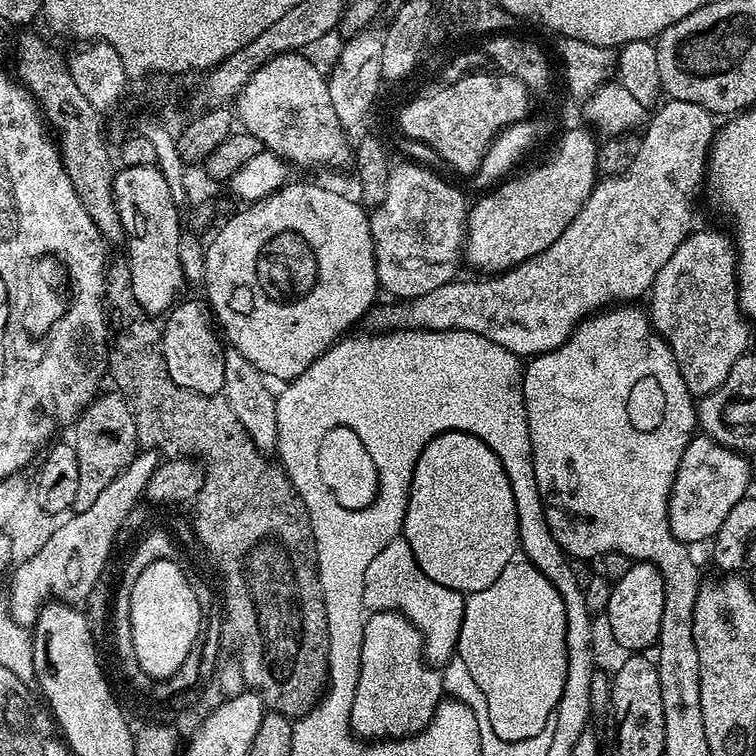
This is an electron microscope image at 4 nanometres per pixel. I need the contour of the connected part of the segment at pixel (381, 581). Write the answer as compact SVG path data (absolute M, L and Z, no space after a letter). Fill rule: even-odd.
M394 534L394 542L386 548L386 558L370 560L366 564L366 580L360 590L360 618L364 614L376 614L382 608L402 608L414 618L418 644L426 656L430 656L438 666L448 672L460 672L467 661L460 649L463 637L463 619L468 612L471 600L466 590L438 582L432 576L424 576L414 566L410 556L410 544Z

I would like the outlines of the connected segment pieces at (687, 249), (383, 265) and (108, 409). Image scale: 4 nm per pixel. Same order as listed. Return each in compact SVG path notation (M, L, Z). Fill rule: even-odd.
M716 228L693 231L658 270L646 311L656 331L670 346L688 391L699 398L710 394L730 374L730 366L749 351L750 325L740 309L733 237Z
M400 164L391 169L388 173L388 185L386 186L387 197L379 201L375 205L376 209L371 209L368 217L368 225L370 226L370 234L372 235L372 246L374 248L374 258L378 265L376 273L378 274L378 282L383 291L388 291L392 298L399 298L404 302L411 302L414 298L418 298L422 294L430 294L428 291L428 284L432 284L432 290L438 290L438 286L442 286L446 282L457 279L456 272L462 265L462 253L464 250L464 234L468 227L468 209L470 207L469 201L464 201L464 196L456 188L451 188L446 181L440 176L435 176L428 168L423 168L420 164Z
M115 390L103 393L103 400L93 399L92 403L76 417L70 442L78 454L78 495L72 508L76 512L89 509L98 499L98 494L110 485L120 471L138 454L138 441L134 430L132 411L123 396Z

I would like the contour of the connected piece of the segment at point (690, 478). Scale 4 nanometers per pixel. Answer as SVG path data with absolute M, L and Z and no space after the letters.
M706 435L693 436L672 483L668 499L668 521L671 534L689 546L696 542L709 541L722 526L727 512L716 512L716 443Z

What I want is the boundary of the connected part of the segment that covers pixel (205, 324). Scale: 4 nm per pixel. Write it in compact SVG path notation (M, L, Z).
M186 300L177 303L162 320L160 345L166 358L166 370L170 370L170 378L179 388L197 392L202 396L221 395L225 377L223 362L226 349L222 343L221 333L214 323L211 311L201 301L200 305L196 300Z

